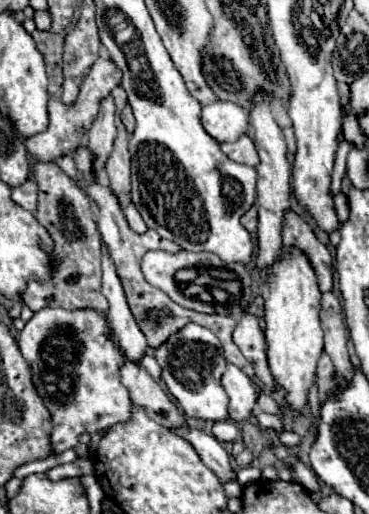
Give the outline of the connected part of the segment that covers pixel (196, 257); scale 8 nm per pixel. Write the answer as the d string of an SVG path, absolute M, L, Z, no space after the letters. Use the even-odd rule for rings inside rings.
M148 251L142 259L142 273L146 277L146 281L158 289L162 289L172 301L176 301L182 307L194 309L194 311L204 311L204 313L212 313L212 307L216 309L218 305L214 303L202 303L196 297L186 297L180 287L174 281L174 273L180 269L202 269L202 267L230 267L230 263L224 263L218 255L208 253L208 251L200 251L200 253L192 253L192 251L180 251L176 255L166 253L166 251Z

